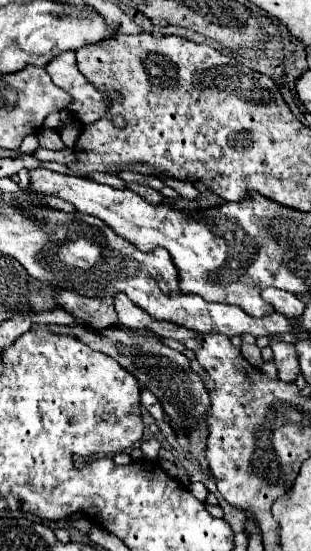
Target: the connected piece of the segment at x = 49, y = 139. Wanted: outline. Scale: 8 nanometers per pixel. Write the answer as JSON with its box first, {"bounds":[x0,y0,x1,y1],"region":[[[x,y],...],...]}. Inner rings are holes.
{"bounds":[38,129,64,151],"region":[[[40,129],[38,139],[40,139],[40,147],[44,147],[44,149],[52,149],[52,151],[64,149],[64,143],[60,141],[58,131],[54,131],[54,129]]]}

